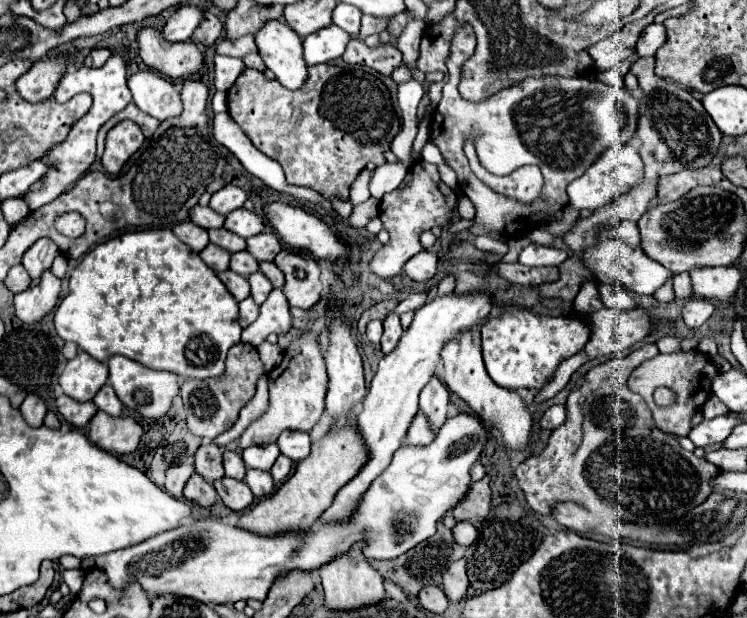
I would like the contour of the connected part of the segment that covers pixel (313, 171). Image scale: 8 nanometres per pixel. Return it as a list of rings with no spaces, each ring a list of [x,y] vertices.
[[[332,64],[310,66],[310,78],[302,90],[288,90],[278,80],[268,80],[258,70],[244,70],[236,80],[236,90],[228,96],[228,108],[234,122],[250,136],[250,140],[270,158],[282,164],[288,184],[312,188],[326,198],[348,196],[354,178],[366,168],[368,162],[382,164],[384,152],[390,150],[394,136],[400,132],[400,120],[392,112],[390,94],[378,76],[366,70],[344,70]]]

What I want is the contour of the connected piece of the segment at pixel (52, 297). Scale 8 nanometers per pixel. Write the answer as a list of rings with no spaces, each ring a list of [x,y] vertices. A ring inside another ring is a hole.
[[[48,270],[42,274],[42,280],[32,290],[14,296],[16,316],[24,324],[40,322],[46,314],[50,314],[60,298],[60,280]]]

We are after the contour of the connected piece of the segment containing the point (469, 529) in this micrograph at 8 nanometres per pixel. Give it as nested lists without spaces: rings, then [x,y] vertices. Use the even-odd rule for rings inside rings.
[[[458,522],[452,528],[452,534],[454,534],[456,544],[460,544],[460,546],[470,546],[476,540],[476,536],[478,536],[476,528],[470,522]]]

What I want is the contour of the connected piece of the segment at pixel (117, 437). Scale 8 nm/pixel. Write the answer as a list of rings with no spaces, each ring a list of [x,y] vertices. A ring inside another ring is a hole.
[[[98,412],[88,426],[90,442],[114,454],[132,454],[138,448],[142,434],[144,428],[134,418],[112,418],[106,412]]]

